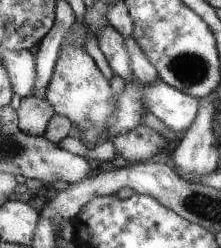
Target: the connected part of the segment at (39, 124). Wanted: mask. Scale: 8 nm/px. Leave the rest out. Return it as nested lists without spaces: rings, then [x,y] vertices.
[[[42,95],[27,96],[22,98],[16,113],[19,115],[19,130],[31,136],[44,136],[50,119],[54,117],[55,109]]]

